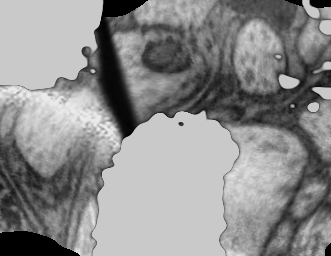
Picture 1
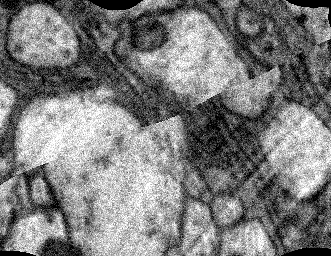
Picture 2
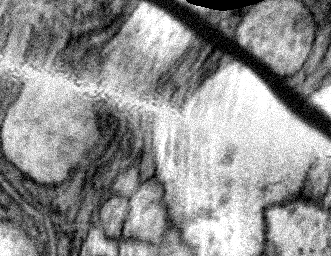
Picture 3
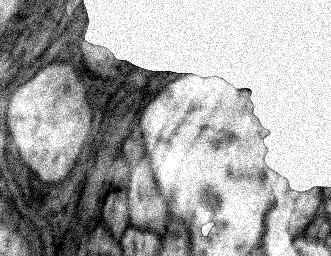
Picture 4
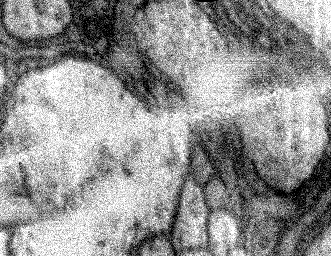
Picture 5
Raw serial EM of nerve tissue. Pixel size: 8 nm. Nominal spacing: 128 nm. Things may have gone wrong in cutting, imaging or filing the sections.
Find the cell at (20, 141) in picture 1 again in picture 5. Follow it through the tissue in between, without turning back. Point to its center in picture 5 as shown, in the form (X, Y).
(284, 127)

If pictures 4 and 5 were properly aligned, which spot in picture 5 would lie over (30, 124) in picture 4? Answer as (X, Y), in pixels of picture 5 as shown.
(304, 133)

